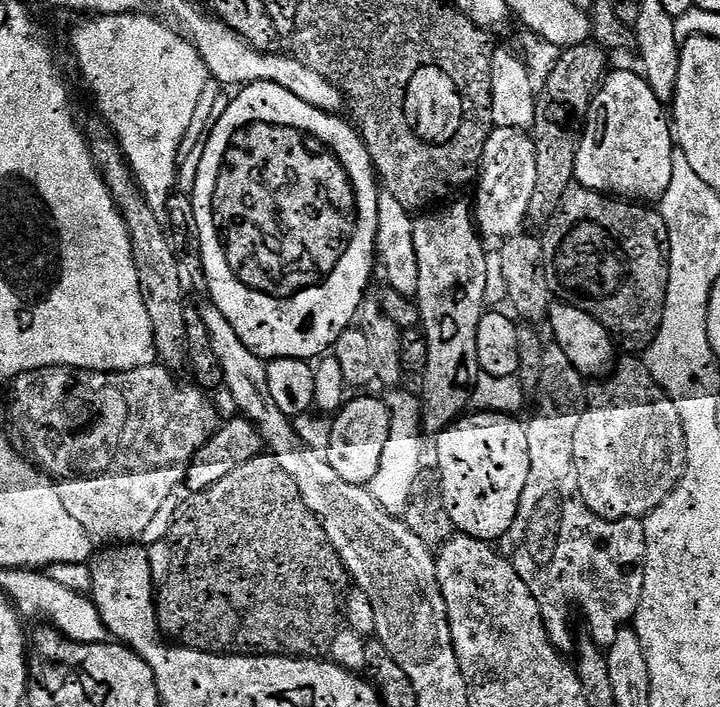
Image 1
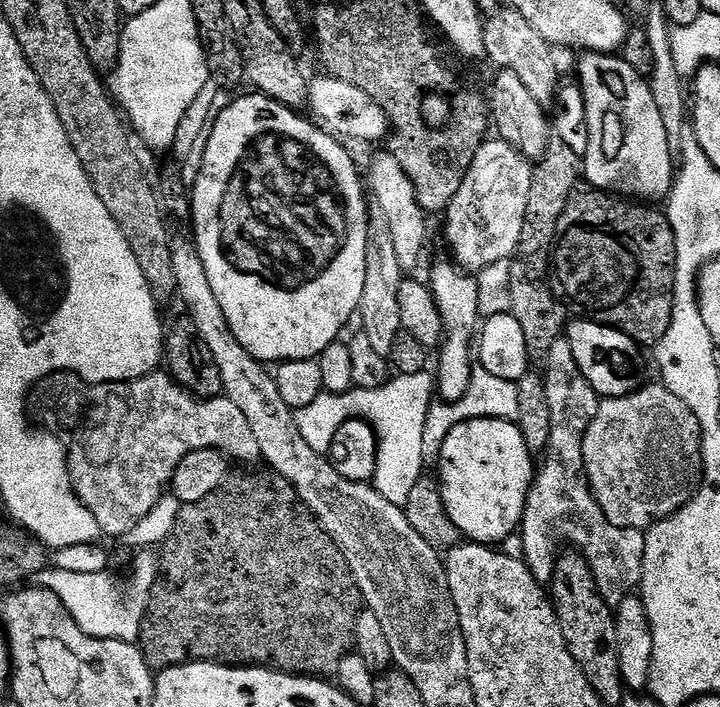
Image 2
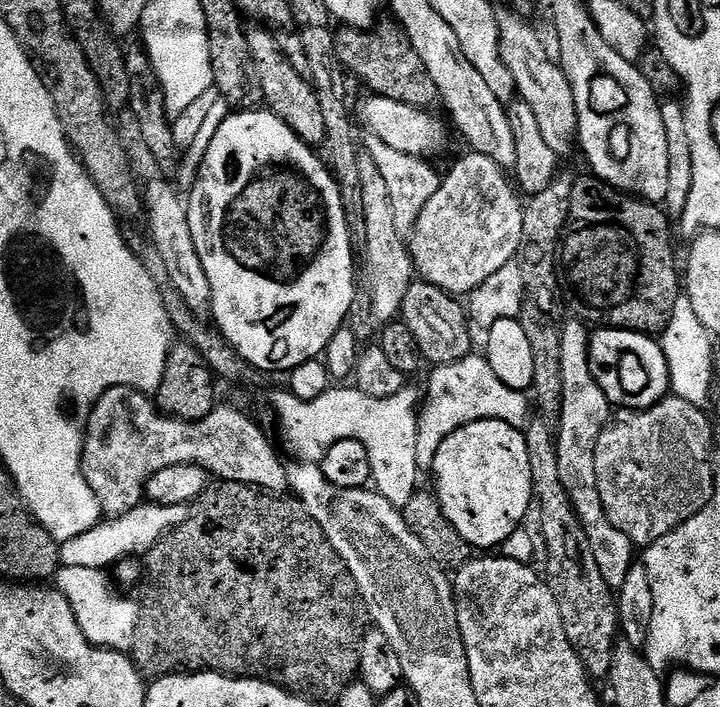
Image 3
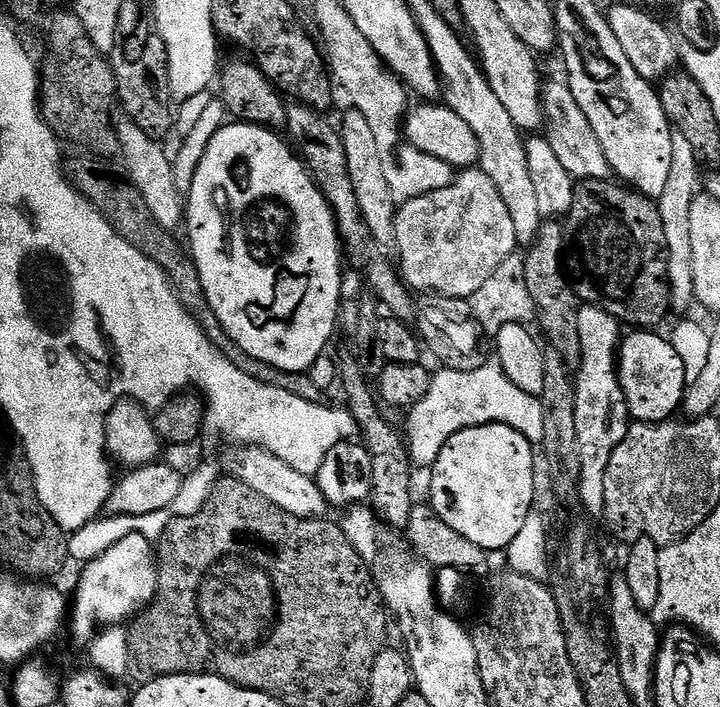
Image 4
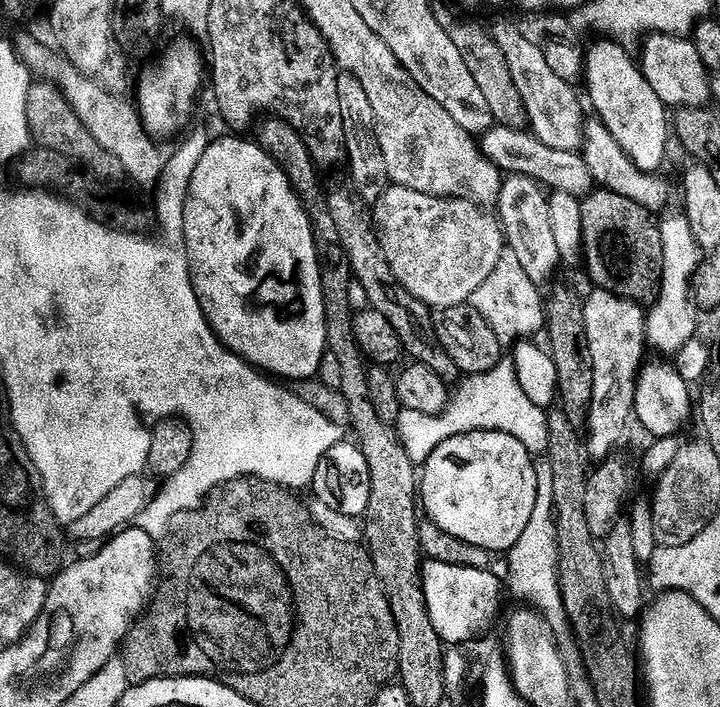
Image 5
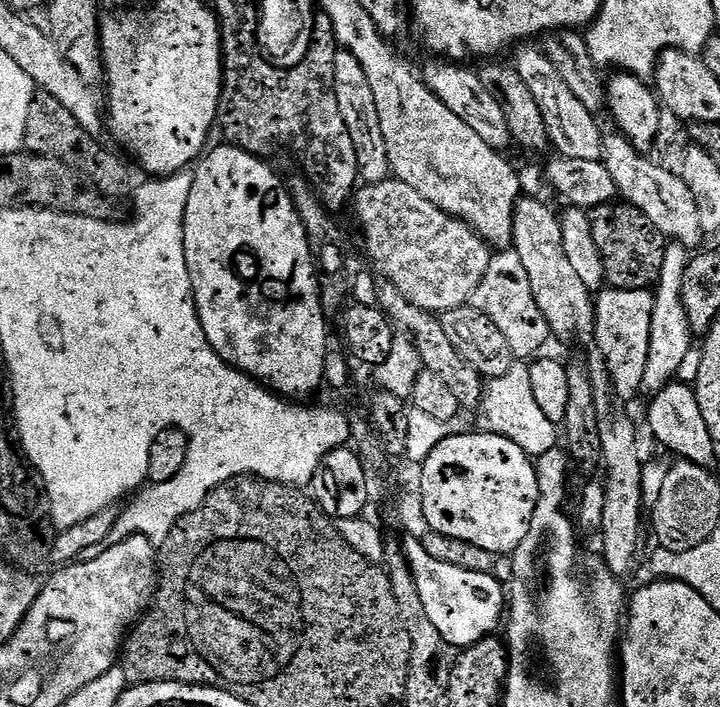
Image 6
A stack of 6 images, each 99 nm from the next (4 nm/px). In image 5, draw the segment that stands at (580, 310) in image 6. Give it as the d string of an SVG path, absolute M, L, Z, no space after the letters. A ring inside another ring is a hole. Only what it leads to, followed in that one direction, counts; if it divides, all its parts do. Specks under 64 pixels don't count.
M516 175L503 177L498 197L498 219L504 228L507 247L514 254L518 254L518 262L522 262L526 274L530 274L530 278L537 282L544 282L552 268L561 267L562 264L554 229L550 223L548 198L549 193L535 180Z

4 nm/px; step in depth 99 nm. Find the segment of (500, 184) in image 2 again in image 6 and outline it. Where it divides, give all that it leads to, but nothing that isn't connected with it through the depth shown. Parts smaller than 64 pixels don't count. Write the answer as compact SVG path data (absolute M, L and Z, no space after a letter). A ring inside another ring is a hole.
M389 178L377 184L364 184L355 193L354 208L360 219L360 228L364 231L364 248L372 259L372 264L384 275L383 279L393 284L401 296L405 296L414 306L422 310L439 314L455 308L463 308L478 290L478 282L486 274L494 252L487 242L469 224L447 216L434 202L426 202L418 190L406 186L406 182Z

